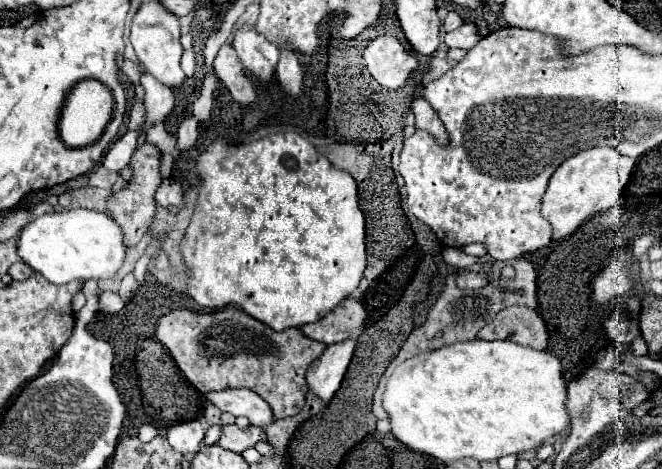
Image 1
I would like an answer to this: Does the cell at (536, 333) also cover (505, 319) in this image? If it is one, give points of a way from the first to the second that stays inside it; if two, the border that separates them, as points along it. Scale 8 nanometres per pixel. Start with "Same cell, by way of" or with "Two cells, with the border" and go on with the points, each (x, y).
Same cell, by way of (532, 326)

